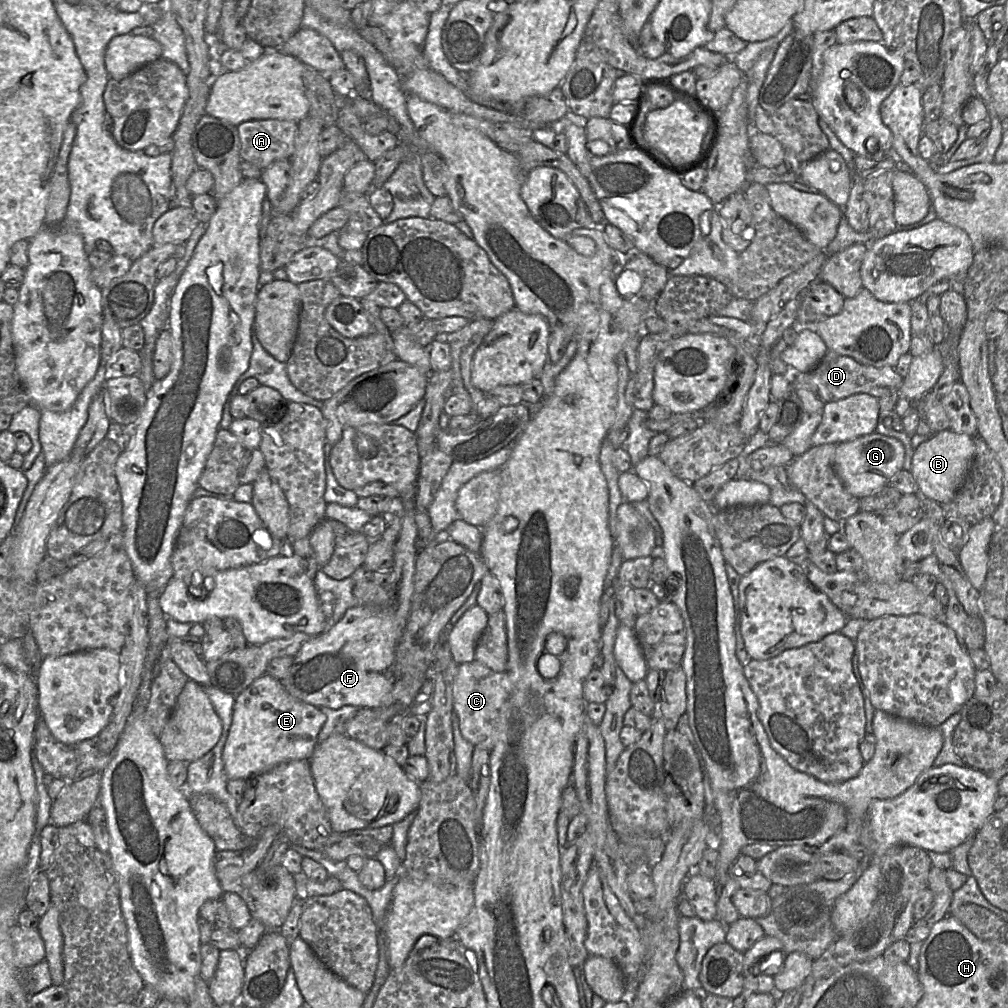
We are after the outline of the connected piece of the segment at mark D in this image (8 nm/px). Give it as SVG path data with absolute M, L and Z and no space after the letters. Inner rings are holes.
M828 351L820 363L809 372L796 373L794 384L818 394L824 402L837 401L858 393L867 393L880 398L890 391L899 391L903 378L890 366L874 367L864 365L853 358Z

